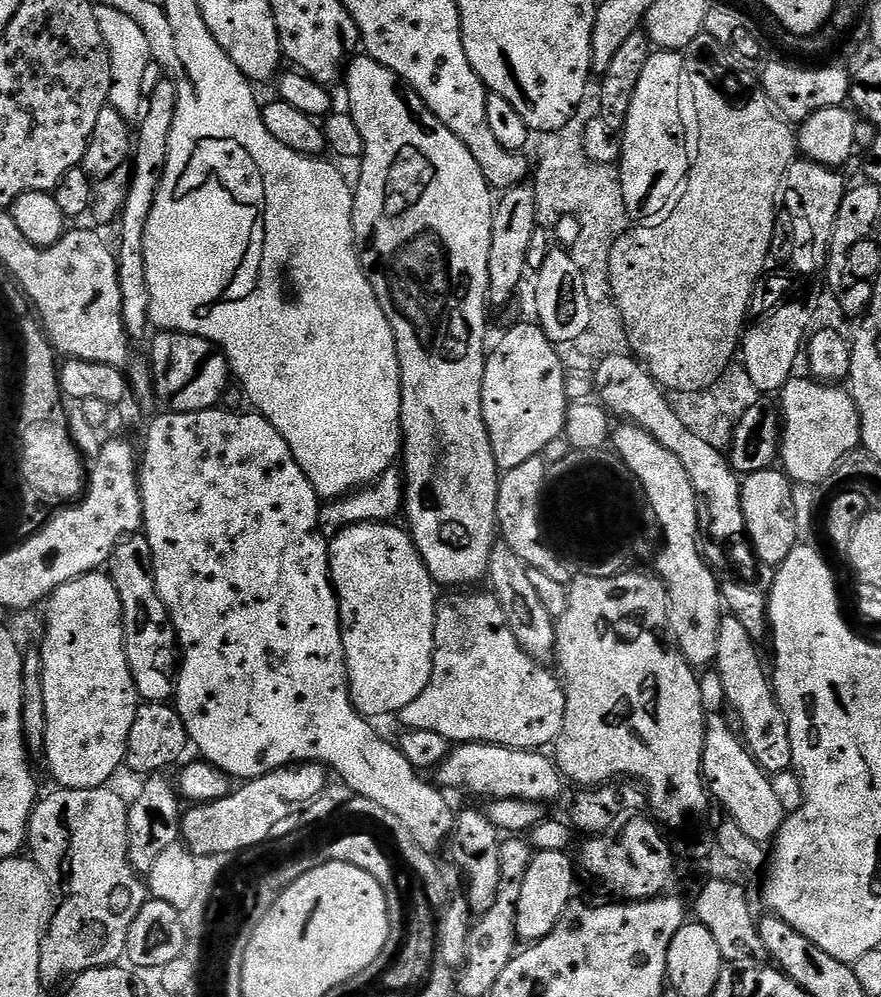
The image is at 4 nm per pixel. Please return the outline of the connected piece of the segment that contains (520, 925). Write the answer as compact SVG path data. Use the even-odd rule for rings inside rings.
M546 850L536 852L532 857L530 866L520 883L518 892L518 910L516 911L516 935L521 941L535 942L546 938L554 926L558 926L558 918L568 905L573 903L576 892L576 872L578 864L571 860L568 852L558 850Z

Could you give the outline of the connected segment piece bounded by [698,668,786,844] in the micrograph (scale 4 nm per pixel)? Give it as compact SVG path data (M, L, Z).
M714 668L703 671L698 678L699 693L705 713L703 740L703 772L705 785L711 797L720 802L719 807L748 838L766 844L775 839L786 819L771 777L754 762L752 755L744 747L737 731L718 713L727 705L722 678Z

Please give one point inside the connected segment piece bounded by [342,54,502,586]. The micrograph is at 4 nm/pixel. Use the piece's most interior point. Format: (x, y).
(422, 211)

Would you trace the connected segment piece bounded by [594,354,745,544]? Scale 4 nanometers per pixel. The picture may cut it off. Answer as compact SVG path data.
M628 354L608 356L595 365L596 392L599 403L608 409L613 417L624 416L625 421L636 427L646 430L690 474L690 482L696 491L696 498L700 510L700 523L703 531L718 543L724 544L735 536L743 537L744 519L742 518L742 498L740 497L741 477L732 469L729 457L721 449L710 446L710 442L702 442L695 434L690 434L686 426L674 414L672 401L666 395L665 389L657 384L656 379L650 375L648 369L639 360Z

